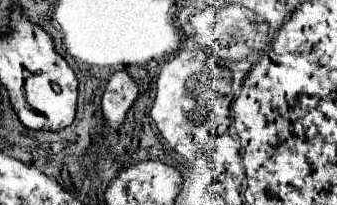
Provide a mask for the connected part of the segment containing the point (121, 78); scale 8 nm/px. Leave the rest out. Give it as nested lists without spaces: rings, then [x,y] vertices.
[[[123,70],[115,72],[107,82],[101,98],[101,112],[105,124],[113,130],[119,130],[137,96],[139,96],[139,88],[133,82],[133,78]]]

